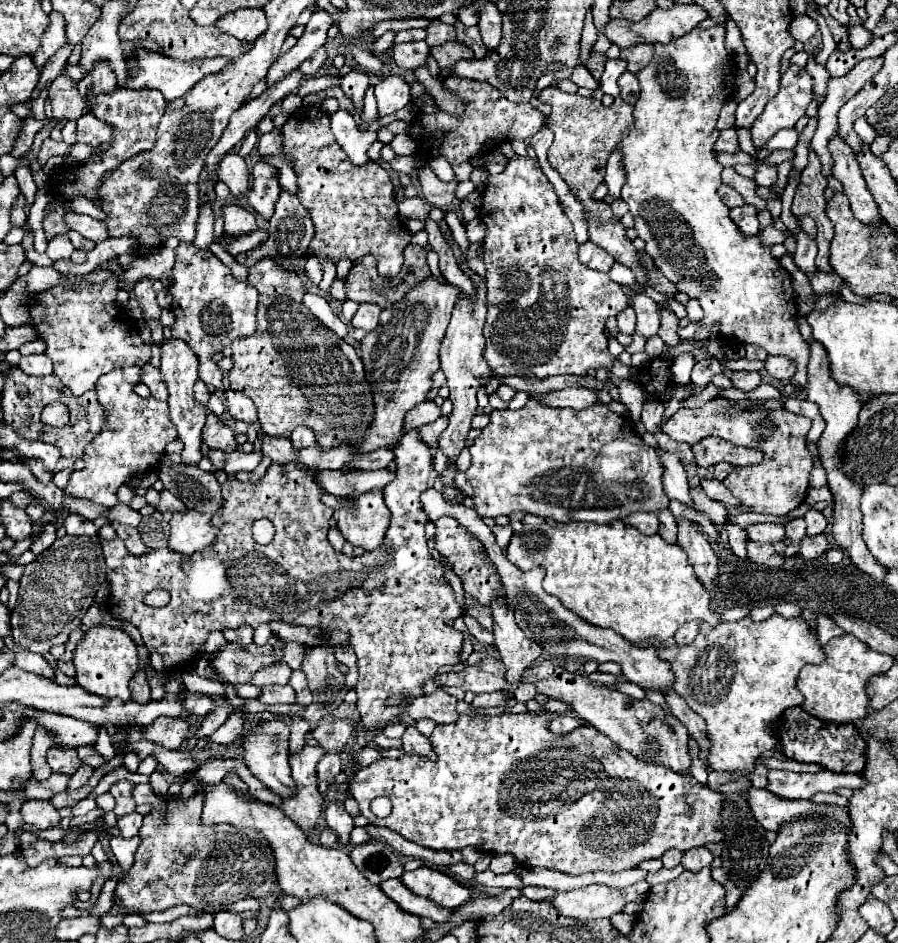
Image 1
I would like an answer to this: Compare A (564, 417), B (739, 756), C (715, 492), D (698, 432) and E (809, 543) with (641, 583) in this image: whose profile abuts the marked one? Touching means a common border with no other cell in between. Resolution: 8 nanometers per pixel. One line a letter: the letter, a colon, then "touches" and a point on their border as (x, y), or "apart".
A: touches (590, 521)
B: touches (648, 638)
C: apart
D: apart
E: apart

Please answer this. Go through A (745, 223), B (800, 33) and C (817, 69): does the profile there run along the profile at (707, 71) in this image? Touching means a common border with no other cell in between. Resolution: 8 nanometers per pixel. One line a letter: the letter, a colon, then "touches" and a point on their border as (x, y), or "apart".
A: touches (737, 226)
B: apart
C: apart

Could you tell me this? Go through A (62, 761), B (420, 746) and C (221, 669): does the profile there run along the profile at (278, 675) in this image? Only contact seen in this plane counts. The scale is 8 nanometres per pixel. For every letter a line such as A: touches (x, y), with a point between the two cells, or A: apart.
A: apart
B: apart
C: touches (263, 668)

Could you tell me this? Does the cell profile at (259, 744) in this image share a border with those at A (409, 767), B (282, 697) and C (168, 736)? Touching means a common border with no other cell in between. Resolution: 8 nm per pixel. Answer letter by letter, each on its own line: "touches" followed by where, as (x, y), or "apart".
A: apart
B: apart
C: apart

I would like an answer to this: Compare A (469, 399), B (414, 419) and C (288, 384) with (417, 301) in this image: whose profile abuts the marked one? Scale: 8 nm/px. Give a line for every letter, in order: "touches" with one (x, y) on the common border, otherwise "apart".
A: touches (446, 329)
B: touches (407, 412)
C: touches (372, 396)

